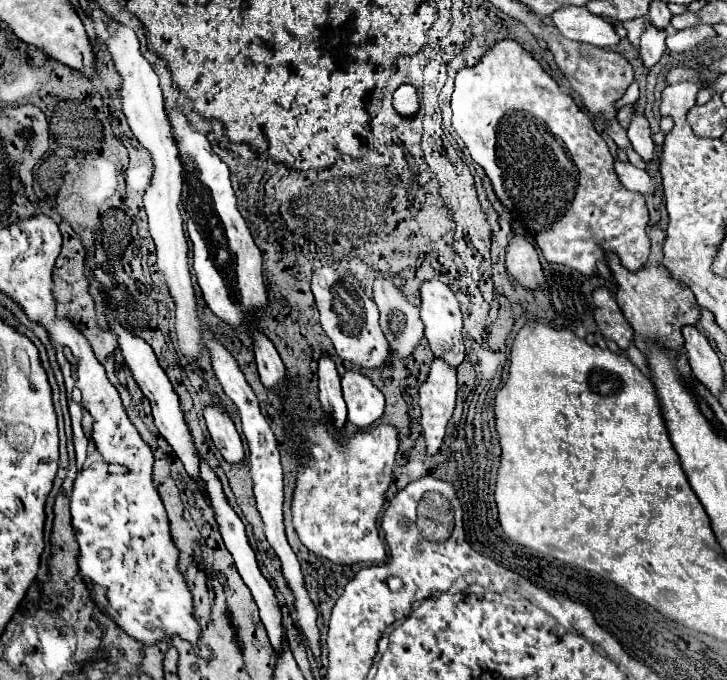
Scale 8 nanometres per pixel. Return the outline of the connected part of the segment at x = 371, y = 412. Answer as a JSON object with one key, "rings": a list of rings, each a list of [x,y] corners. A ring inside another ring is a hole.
{"rings":[[[351,370],[351,372],[345,372],[345,376],[341,378],[341,384],[343,384],[347,410],[349,410],[347,420],[351,424],[363,430],[375,424],[383,416],[385,398],[367,376]]]}

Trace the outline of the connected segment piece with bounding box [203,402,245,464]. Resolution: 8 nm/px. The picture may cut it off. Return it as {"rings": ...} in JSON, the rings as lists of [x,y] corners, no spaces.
{"rings":[[[211,402],[203,410],[203,416],[205,416],[205,422],[207,422],[207,430],[213,438],[213,444],[219,448],[223,458],[231,464],[241,464],[241,460],[245,456],[243,446],[241,446],[243,442],[241,442],[239,432],[235,430],[235,424],[229,418],[227,410],[221,404]]]}

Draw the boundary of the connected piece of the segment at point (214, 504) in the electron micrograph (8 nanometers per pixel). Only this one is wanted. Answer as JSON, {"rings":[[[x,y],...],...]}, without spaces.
{"rings":[[[201,460],[199,468],[201,468],[201,480],[203,480],[205,488],[207,488],[209,504],[211,504],[211,508],[213,508],[213,512],[215,512],[215,522],[217,522],[217,526],[219,526],[221,538],[223,538],[227,550],[231,552],[231,556],[233,556],[233,560],[235,560],[235,566],[237,566],[239,576],[243,578],[245,586],[251,590],[251,594],[253,594],[253,598],[255,598],[255,604],[257,604],[259,614],[261,614],[261,622],[263,622],[265,628],[267,628],[267,634],[269,634],[269,640],[271,640],[275,652],[281,652],[281,640],[283,640],[285,630],[283,630],[283,624],[281,624],[281,610],[279,610],[279,604],[277,604],[277,600],[275,600],[273,588],[269,586],[269,582],[265,580],[265,576],[261,574],[259,566],[257,566],[255,552],[251,550],[251,546],[249,546],[249,542],[247,542],[247,536],[245,536],[245,526],[243,526],[243,522],[239,520],[239,516],[235,514],[235,510],[231,508],[231,504],[229,504],[229,500],[227,500],[227,496],[225,496],[225,492],[223,492],[221,480],[217,478],[217,474],[209,468],[209,464],[207,464],[205,460]]]}

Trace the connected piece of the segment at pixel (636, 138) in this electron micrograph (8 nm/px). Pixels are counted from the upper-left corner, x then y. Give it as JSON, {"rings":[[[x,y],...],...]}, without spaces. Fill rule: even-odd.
{"rings":[[[635,112],[631,126],[627,130],[627,136],[629,136],[635,152],[649,164],[655,158],[655,142],[653,142],[653,134],[649,130],[647,118]]]}

